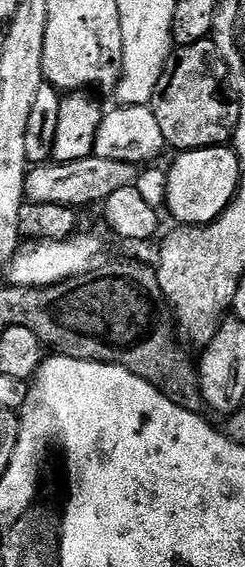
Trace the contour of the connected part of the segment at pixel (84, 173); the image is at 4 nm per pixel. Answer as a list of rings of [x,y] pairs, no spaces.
[[[90,156],[83,160],[37,164],[25,175],[25,200],[35,204],[63,204],[74,208],[104,204],[119,188],[127,188],[138,181],[138,167],[123,160],[103,160]]]

